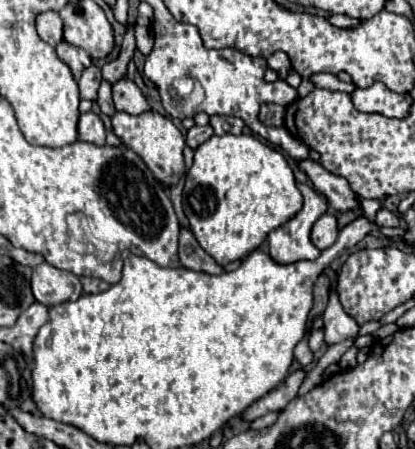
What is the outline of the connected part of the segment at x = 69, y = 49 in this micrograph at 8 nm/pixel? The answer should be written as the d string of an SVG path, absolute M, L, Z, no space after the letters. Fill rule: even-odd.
M62 41L62 43L56 47L56 53L58 53L58 57L70 67L74 79L80 79L82 71L92 65L92 59L90 59L90 55L88 55L84 49L74 47L74 45L66 43L66 41Z

